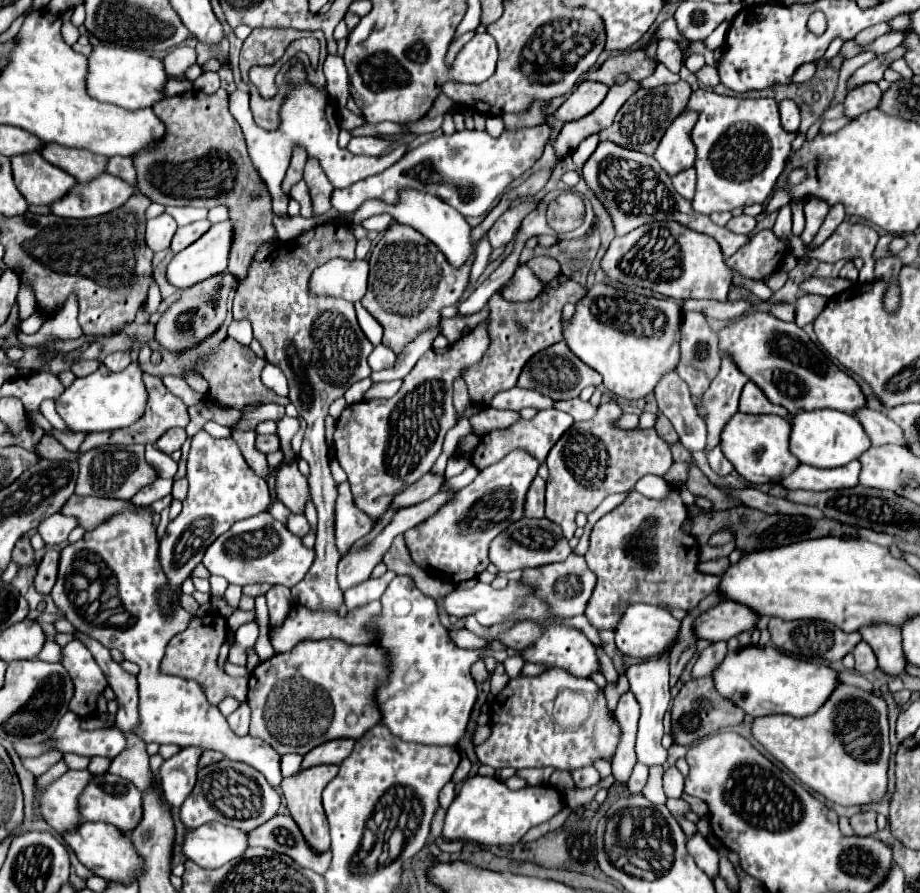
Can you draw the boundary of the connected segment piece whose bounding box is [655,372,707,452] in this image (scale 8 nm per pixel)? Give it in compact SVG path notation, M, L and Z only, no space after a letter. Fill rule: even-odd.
M675 372L667 374L661 386L657 386L655 398L659 410L675 426L681 444L691 452L703 450L707 446L707 424L705 418L699 414L685 382Z

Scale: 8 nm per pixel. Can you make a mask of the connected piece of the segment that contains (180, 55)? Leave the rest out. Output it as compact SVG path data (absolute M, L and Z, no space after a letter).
M179 46L163 58L165 70L171 76L183 76L195 62L197 62L197 52L195 48L189 46Z

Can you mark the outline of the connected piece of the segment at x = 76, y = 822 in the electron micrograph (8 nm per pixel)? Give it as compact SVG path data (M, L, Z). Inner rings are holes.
M67 770L59 780L55 780L41 796L41 814L47 824L51 824L59 834L75 830L81 826L81 812L77 810L77 798L85 790L93 774L89 770Z

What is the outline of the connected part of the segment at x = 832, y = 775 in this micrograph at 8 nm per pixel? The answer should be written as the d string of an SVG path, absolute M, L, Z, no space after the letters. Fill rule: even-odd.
M841 684L811 716L761 716L753 722L759 744L805 786L839 806L881 802L887 794L891 758L887 704L881 696Z

